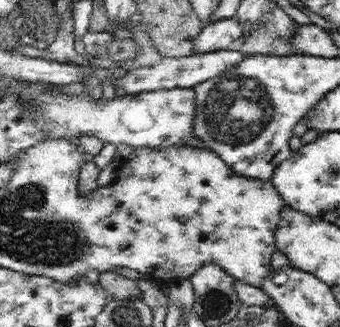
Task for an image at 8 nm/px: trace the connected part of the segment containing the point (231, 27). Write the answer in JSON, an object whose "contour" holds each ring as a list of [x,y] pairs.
{"contour":[[[222,19],[202,28],[193,38],[193,53],[206,54],[223,51],[241,36],[241,24]]]}

